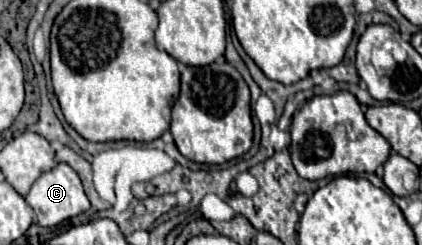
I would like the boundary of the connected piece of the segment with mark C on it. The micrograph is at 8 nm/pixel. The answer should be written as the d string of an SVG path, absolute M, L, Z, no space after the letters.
M58 164L54 170L44 172L34 186L30 188L26 202L32 206L32 210L36 212L36 222L40 226L56 226L68 218L74 218L82 212L86 212L90 208L90 202L84 194L82 182L78 178L78 174L68 166L68 164Z

